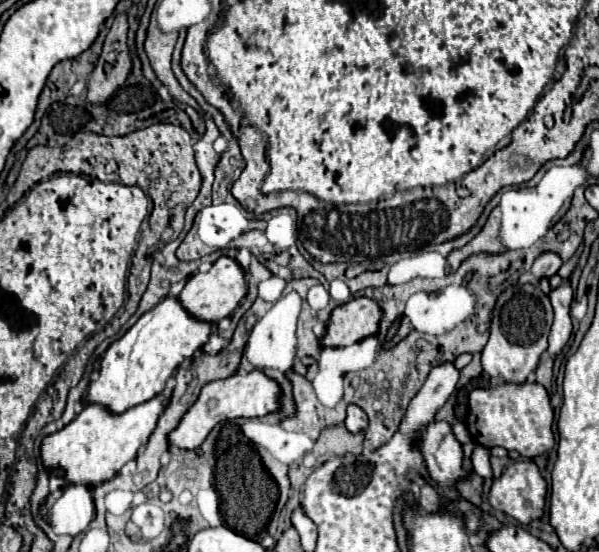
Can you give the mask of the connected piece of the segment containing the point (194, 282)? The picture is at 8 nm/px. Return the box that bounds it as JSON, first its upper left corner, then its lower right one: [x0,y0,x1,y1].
[179,256,247,324]

